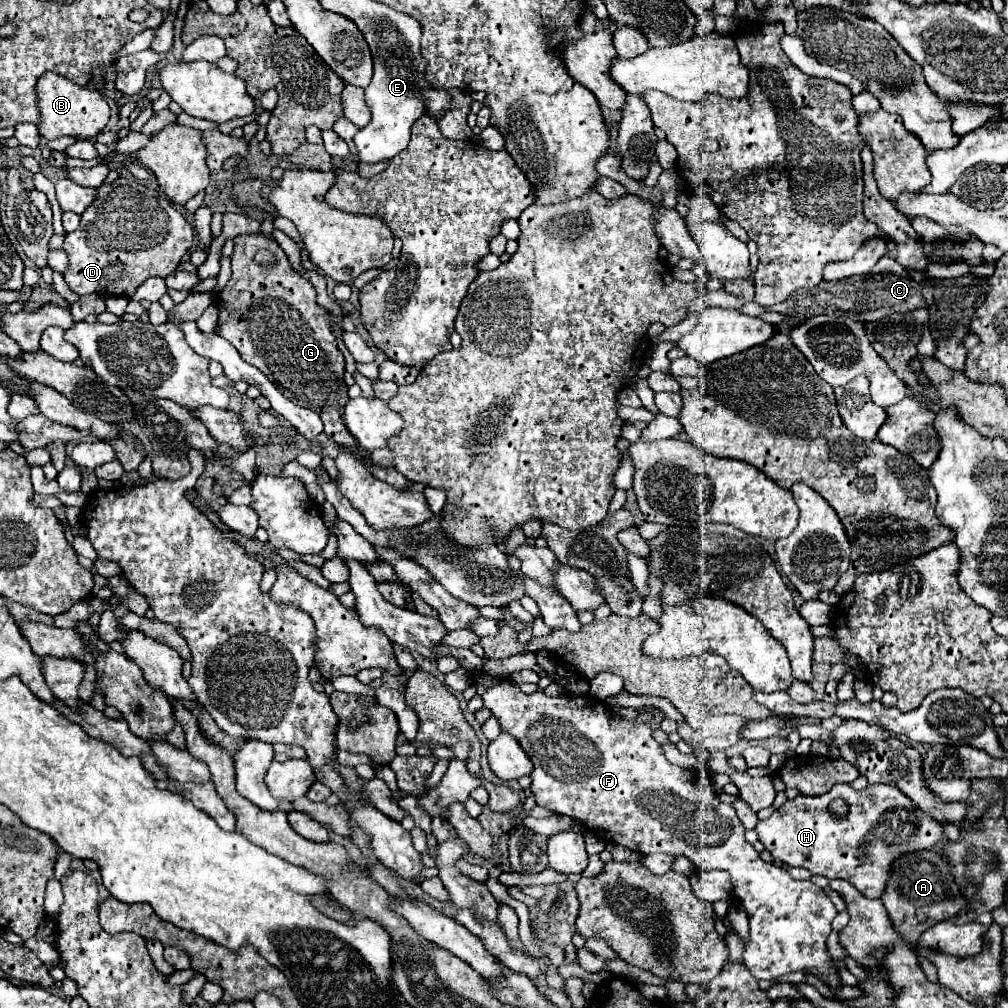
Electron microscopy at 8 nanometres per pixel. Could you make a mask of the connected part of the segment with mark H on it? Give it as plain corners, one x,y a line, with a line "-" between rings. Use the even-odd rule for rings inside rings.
835,784
835,788
823,796
797,796
795,800
787,800
767,820
761,820
755,830
759,842
763,842
775,860
785,866
807,868
811,874
827,876
829,880
847,880
865,898
881,898
895,858
929,850
945,838
937,820
919,810
913,800
889,784
875,784
865,790
-
833,798
843,798
849,804
845,818
835,818
827,810

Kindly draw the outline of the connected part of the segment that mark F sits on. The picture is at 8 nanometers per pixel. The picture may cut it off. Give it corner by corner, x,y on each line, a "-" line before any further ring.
499,678
497,684
493,686
483,686
483,684
477,684
475,682
475,688
477,688
477,694
481,696
483,700
483,706
487,710
491,710
491,714
499,720
499,726
501,726
501,732
507,732
509,736
513,736
519,746
525,750
525,754
531,758
533,762
533,774
531,774
531,794
535,798
535,802
555,814
563,814
563,816
571,816
573,820
581,822
583,826
587,826
589,830
593,830
597,836
601,836
603,840
607,842
615,842
615,844
621,844
621,846
627,846
629,850
633,852
639,852
639,854
655,854
655,852
665,852
665,854
671,854
671,856
687,856
695,868
699,870
725,870
729,872
731,876
731,886
733,886
733,892
735,892
735,898
743,904
745,912
747,912
747,918
749,918
749,926
751,926
751,942
745,946
745,954
743,954
743,964
747,966
747,970
757,978
757,980
773,980
773,978
779,978
783,974
789,974
789,972
805,972
805,974
811,974
811,976
817,976
819,980
827,982
827,986
835,992
837,990
837,982
839,982
839,976
837,976
837,968
833,966
831,962
831,956
827,952
827,946
825,946
825,940
827,936
831,934
831,922
833,918
837,916
837,910
833,906
833,902
825,896
825,892
815,886
813,882
809,880
793,880
789,876
789,872
785,868
779,868
775,864
769,864
765,862
759,852
745,840
745,828
741,824
741,820
737,818
735,810
731,804
725,804
719,800
717,794
713,794
711,790
710,778
699,778
699,774
695,774
693,770
685,770
685,768
679,768
679,766
673,766
665,760
663,756
663,750
661,750
661,744
653,740
651,736
651,728
649,724
635,724
635,722
625,722
625,720
619,720
611,714
611,710
597,698
591,698
591,696
573,696
573,694
563,694
563,696
557,696
557,698
549,698
545,696
543,690
537,690
535,694
523,694
521,688
513,682
509,682
507,678

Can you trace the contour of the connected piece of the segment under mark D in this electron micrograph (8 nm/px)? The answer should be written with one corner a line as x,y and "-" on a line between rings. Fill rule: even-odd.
117,178
113,184
103,184
97,188
97,198
87,208
87,212
81,214
79,228
65,236
63,250
69,258
69,268
63,274
65,282
77,296
99,294
129,298
147,278
167,278
171,272
175,272
185,252
193,246
193,234
193,226
173,208
163,192
151,190
131,178

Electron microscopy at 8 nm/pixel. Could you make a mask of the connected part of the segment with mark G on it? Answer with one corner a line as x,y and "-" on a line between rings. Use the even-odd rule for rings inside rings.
257,232
235,240
235,254
231,256
233,276
225,290
215,296
215,304
219,306
217,334
233,344
247,364
259,368
287,400
317,412
331,440
347,444
347,448
357,448
355,438
347,432
341,418
349,396
343,382
345,358
329,328
331,314
317,304
315,288
293,270
275,238
-
261,248
273,250
277,256
277,264
271,270
253,260

